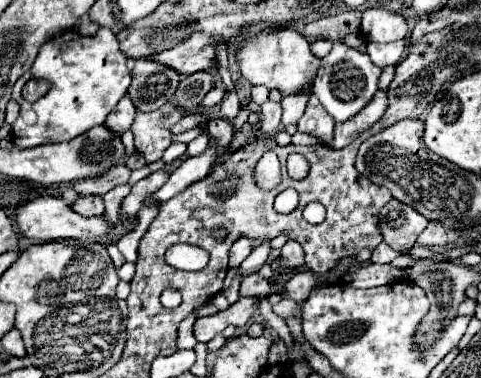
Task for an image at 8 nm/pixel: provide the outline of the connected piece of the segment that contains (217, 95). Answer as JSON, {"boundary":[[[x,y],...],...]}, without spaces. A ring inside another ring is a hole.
{"boundary":[[[215,87],[215,89],[203,99],[203,109],[211,109],[211,107],[215,107],[215,105],[223,99],[223,95],[225,95],[225,89]]]}

